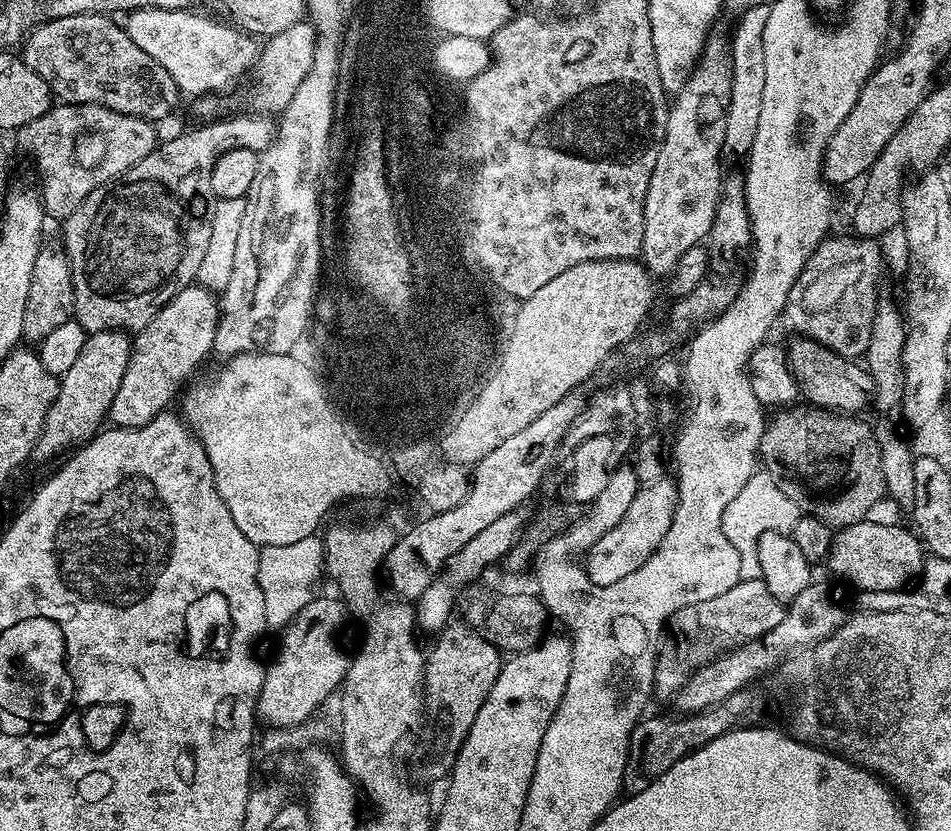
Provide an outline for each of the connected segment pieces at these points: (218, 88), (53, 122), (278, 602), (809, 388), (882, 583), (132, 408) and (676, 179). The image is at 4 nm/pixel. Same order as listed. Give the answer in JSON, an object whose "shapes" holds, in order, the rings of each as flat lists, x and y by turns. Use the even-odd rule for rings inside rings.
{"shapes":[[[137,8,127,13,126,20,134,46,146,50,158,66,165,68,185,97,221,94,234,87,251,68,253,71,258,60,258,44,249,33,231,23,219,24,208,16,199,16,196,10]],[[57,103,42,118,34,118,26,126,18,129,20,144,36,159,36,168,40,171,42,188,42,208,56,219,63,222,69,214,96,188,110,184,116,177,129,172,146,154,153,152,158,146,153,121,143,120,137,116,127,116,115,112,104,104,69,104]],[[315,535,290,542,286,546,260,548,258,582,266,602,266,625,269,629,282,630,313,598,312,583,322,576,324,545]],[[796,338,792,345,787,345,788,365,800,391,805,397,809,396,811,403,820,408,829,408,831,412,845,414,863,413,863,408,869,407,876,387,870,378,867,368,855,359,838,354,817,340]],[[872,518,841,528,832,537,826,566,834,575,849,580,853,589,859,591,898,592,907,589,921,575,926,549,915,531,905,528,895,528,892,524,875,524]],[[189,286,178,294,174,294,174,298,166,302,162,310,158,310,154,319,145,328,135,333,130,362,126,366,126,374,122,374,122,386,118,386,118,394,114,394,114,402,107,415,107,419,115,427,137,428,142,426,153,420,158,413,165,411,171,405,168,403,176,395,177,397,181,395,182,389,193,379,191,378,192,371,212,352,212,343,220,321,220,313,220,300,215,291,201,286]],[[712,34,705,41,700,59,684,87,675,93,674,103,668,109,662,150,658,150,658,162,654,162,654,174,650,174,650,190,646,190,640,256,653,277,667,277,686,250,699,245,709,235,720,198,720,152,725,151,726,118,731,97,730,44,725,37,723,40]]]}

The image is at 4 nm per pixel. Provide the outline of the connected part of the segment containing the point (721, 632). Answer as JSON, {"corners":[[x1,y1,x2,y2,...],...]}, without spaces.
{"corners":[[759,578,740,579,737,584,730,586,726,594,718,594,718,598,710,598,707,602,698,602,678,610,670,618,670,628,680,636,689,636,692,640,700,640,703,636,713,636,716,640,732,646,758,640,765,636,786,614,785,605,774,594,770,594,770,586]]}

